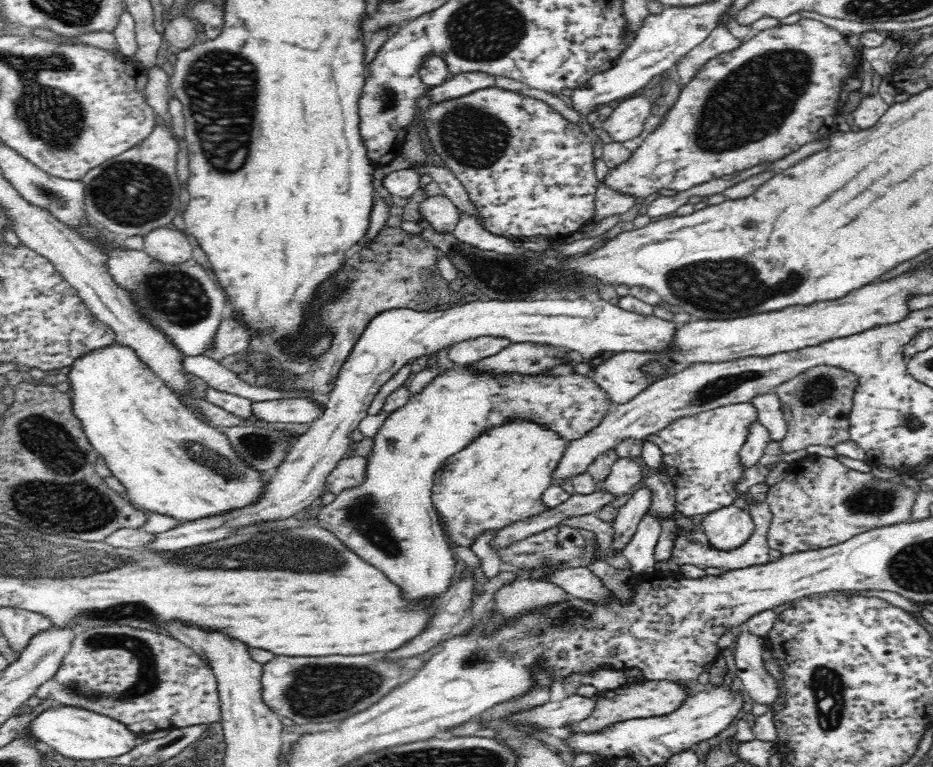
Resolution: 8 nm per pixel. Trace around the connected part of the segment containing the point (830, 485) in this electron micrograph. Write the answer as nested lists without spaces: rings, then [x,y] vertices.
[[[812,456],[791,464],[780,482],[768,486],[765,501],[772,511],[772,522],[767,532],[770,548],[779,550],[782,555],[796,555],[799,552],[818,551],[842,544],[853,536],[876,527],[909,521],[912,518],[912,508],[916,504],[916,492],[902,480],[882,480],[870,472],[848,469],[834,457]]]

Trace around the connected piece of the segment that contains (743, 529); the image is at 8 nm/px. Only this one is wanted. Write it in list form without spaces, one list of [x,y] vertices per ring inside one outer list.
[[[730,505],[708,513],[702,520],[701,529],[712,545],[718,549],[730,550],[744,544],[750,538],[755,524],[748,511]]]

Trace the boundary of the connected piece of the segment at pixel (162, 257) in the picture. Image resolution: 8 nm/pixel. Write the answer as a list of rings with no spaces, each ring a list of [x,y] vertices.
[[[162,227],[143,237],[143,250],[162,264],[182,264],[191,258],[191,245],[180,230]]]

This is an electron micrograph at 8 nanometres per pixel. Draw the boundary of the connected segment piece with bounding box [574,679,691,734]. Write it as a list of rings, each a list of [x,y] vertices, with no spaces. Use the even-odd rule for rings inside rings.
[[[647,679],[634,681],[620,689],[602,692],[603,698],[598,700],[596,708],[588,718],[581,720],[578,726],[574,726],[575,734],[594,734],[604,732],[612,724],[624,722],[624,720],[650,718],[651,716],[664,716],[678,708],[683,700],[691,694],[682,689],[679,684],[669,680],[650,681]]]

